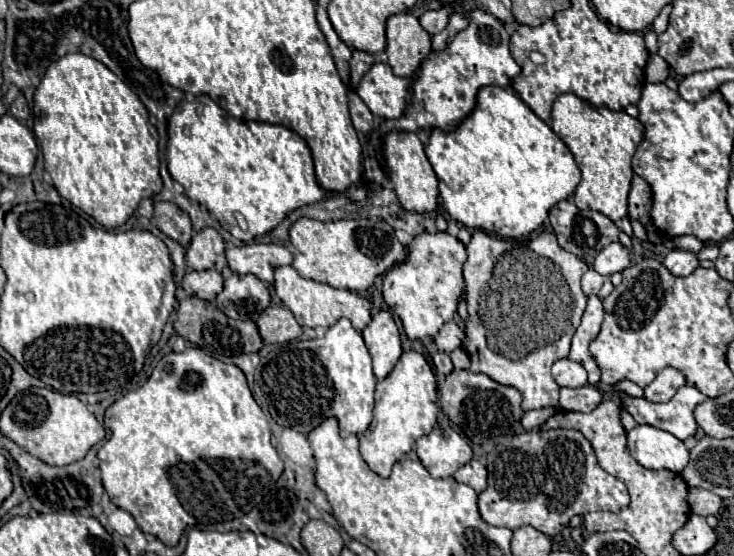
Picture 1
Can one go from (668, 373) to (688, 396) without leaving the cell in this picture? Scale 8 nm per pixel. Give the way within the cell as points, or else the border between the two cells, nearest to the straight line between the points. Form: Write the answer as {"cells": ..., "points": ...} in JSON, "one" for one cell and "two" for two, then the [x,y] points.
{"cells":"two","points":[[643,397],[646,401],[649,402],[668,402],[671,398],[673,398],[673,396],[675,396],[677,390],[681,388],[681,386],[686,385]]}

